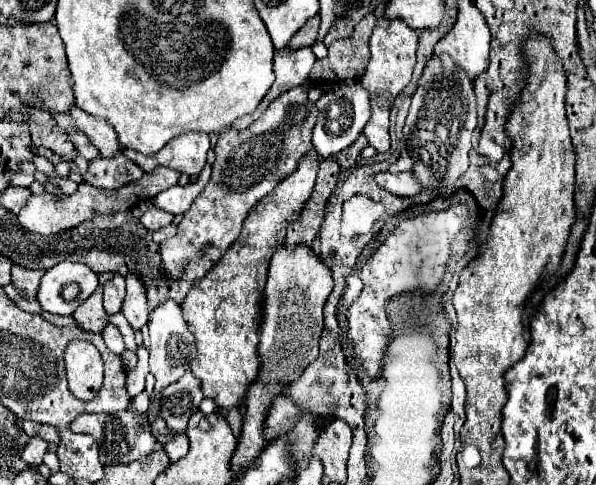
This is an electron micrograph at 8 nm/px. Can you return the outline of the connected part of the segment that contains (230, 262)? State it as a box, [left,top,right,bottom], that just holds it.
[181,149,319,409]

